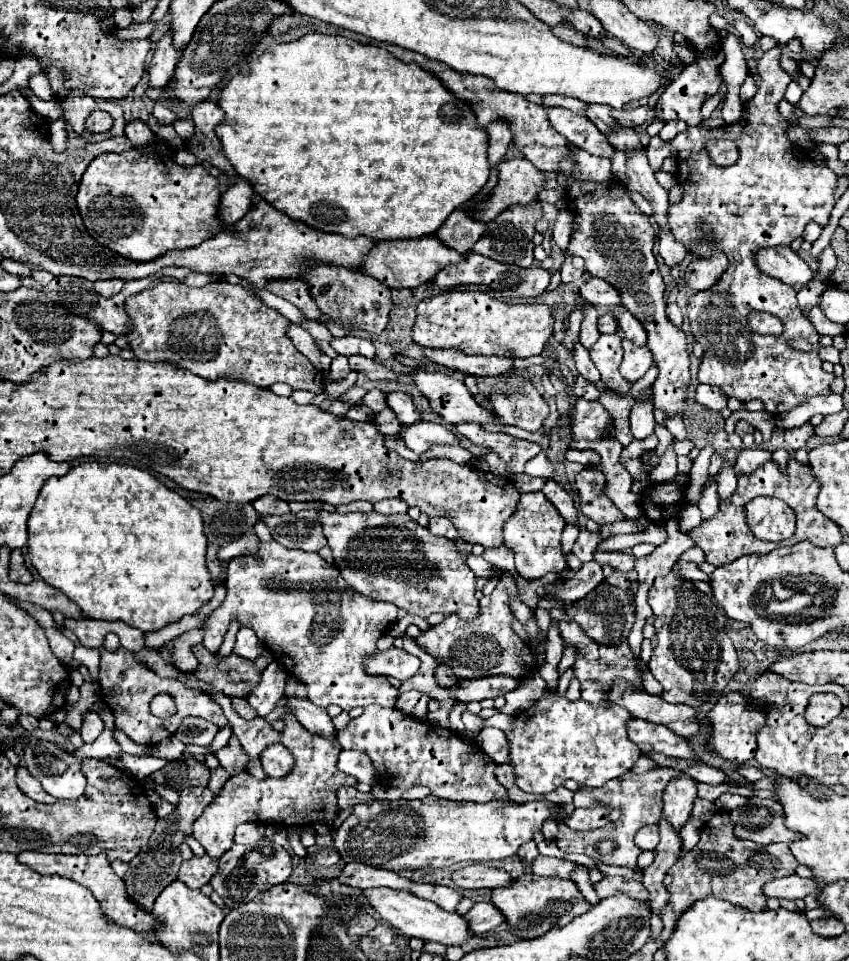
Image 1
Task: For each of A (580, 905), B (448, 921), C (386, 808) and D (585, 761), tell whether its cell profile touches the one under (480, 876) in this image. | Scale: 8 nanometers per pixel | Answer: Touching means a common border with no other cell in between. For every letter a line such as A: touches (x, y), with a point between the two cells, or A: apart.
A: touches (504, 886)
B: apart
C: touches (476, 863)
D: apart

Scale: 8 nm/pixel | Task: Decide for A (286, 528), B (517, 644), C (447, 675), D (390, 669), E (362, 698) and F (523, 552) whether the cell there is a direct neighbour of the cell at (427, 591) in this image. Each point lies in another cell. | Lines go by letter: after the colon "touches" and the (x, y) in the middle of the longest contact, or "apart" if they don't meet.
A: touches (322, 529)
B: touches (462, 617)
C: apart
D: apart
E: touches (362, 593)
F: apart

